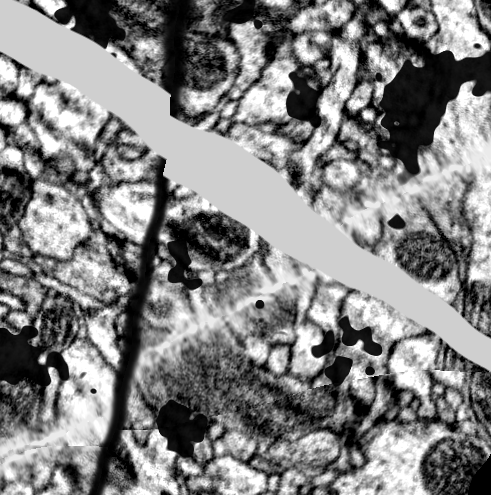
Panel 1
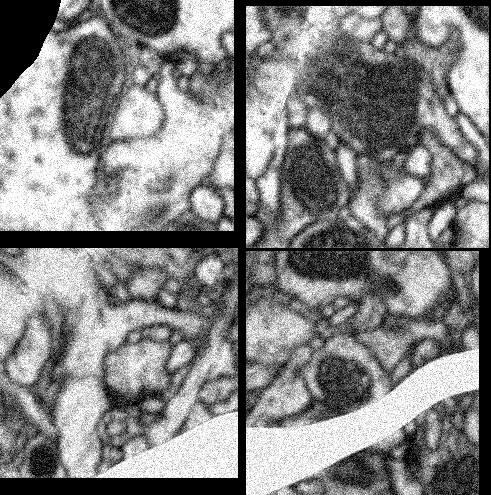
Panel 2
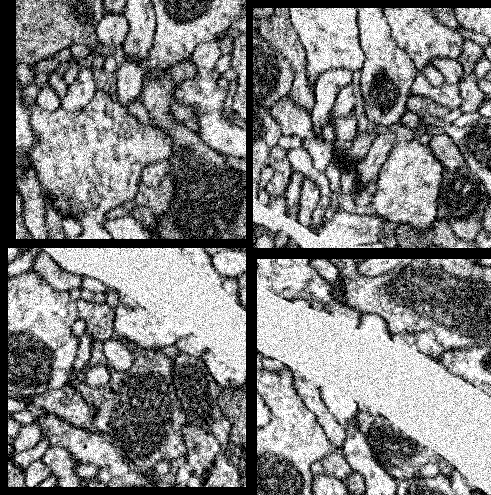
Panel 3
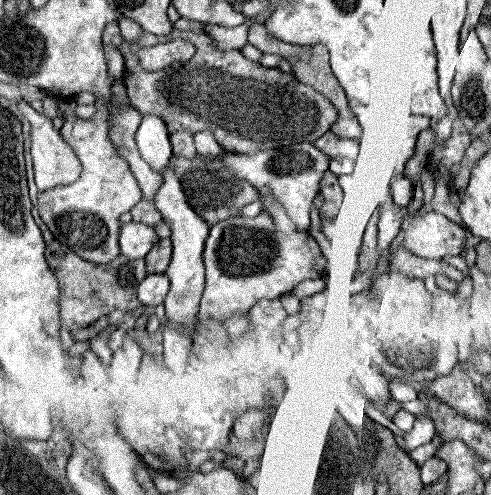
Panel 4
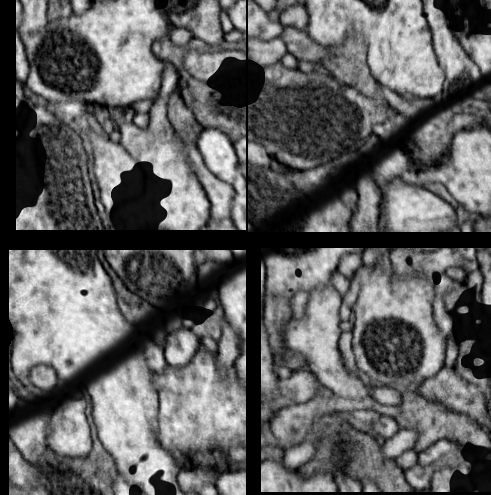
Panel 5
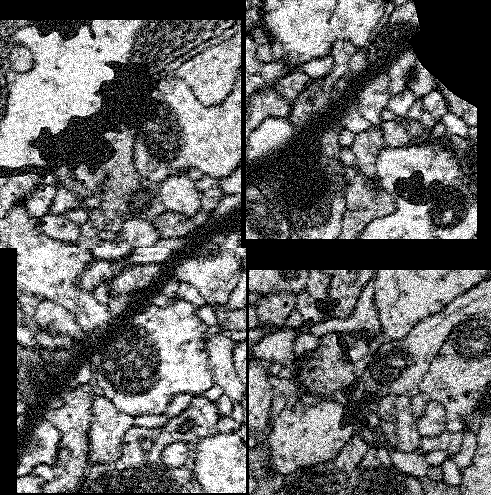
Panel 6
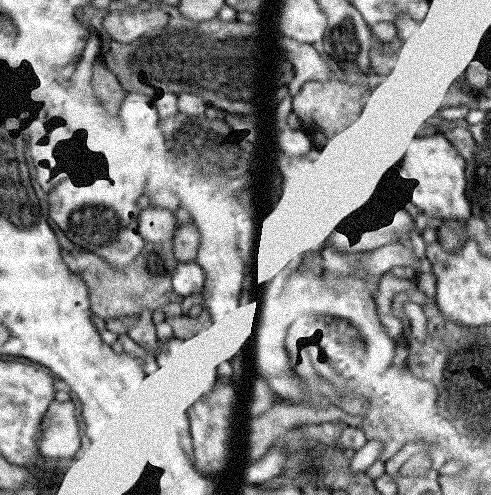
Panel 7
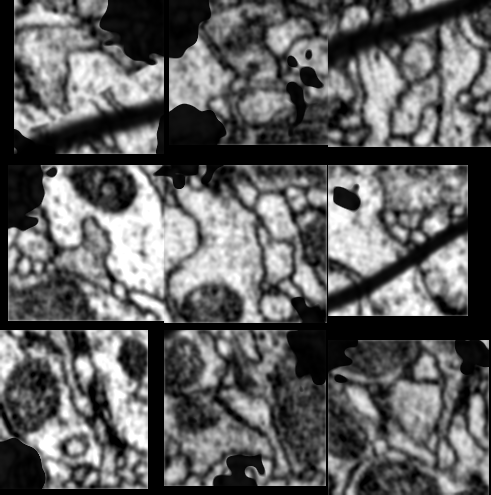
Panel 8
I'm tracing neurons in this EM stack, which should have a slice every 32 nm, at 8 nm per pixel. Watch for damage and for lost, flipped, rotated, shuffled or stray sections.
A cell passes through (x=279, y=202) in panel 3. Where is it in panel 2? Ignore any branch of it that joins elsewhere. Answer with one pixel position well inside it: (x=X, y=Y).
(x=397, y=234)

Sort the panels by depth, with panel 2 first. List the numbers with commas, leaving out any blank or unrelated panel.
2, 8, 1, 7, 5, 6, 4, 3

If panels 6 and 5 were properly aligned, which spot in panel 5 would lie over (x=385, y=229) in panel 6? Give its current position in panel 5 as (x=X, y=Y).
(x=378, y=57)

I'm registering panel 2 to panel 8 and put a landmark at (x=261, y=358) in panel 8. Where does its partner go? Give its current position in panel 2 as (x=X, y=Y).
(x=437, y=448)

